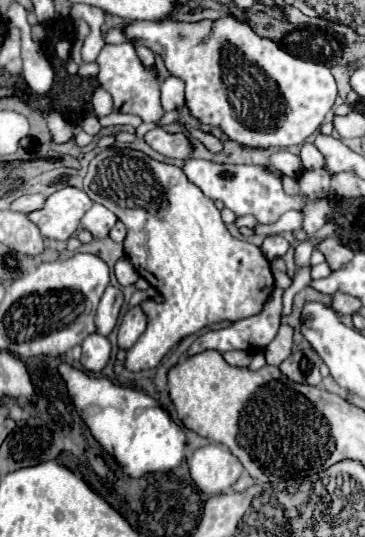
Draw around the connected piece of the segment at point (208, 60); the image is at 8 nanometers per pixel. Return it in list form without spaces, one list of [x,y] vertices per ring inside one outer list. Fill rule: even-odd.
[[[226,17],[226,19],[218,19],[218,21],[204,19],[204,21],[196,21],[196,23],[176,23],[176,21],[150,23],[150,21],[134,21],[134,23],[128,23],[128,25],[124,27],[124,35],[126,35],[130,41],[134,41],[136,45],[148,47],[152,53],[158,53],[158,55],[164,59],[166,69],[168,69],[174,77],[178,77],[178,79],[182,79],[182,81],[186,83],[186,105],[190,107],[190,111],[192,111],[192,115],[194,115],[196,119],[200,119],[200,121],[206,123],[206,125],[216,125],[216,127],[220,127],[220,129],[224,131],[224,135],[228,135],[230,139],[234,139],[234,141],[238,141],[238,143],[242,143],[242,145],[248,145],[248,147],[292,147],[292,145],[300,145],[300,143],[306,141],[312,133],[316,133],[316,131],[320,129],[322,121],[326,119],[328,111],[332,109],[332,105],[334,105],[334,101],[336,101],[336,83],[334,83],[334,77],[332,77],[328,65],[315,63],[318,61],[306,61],[306,59],[296,59],[296,57],[292,57],[292,55],[286,53],[280,45],[276,45],[276,43],[270,41],[270,39],[268,39],[268,41],[262,39],[260,35],[256,35],[256,33],[250,29],[250,25],[240,23],[240,21],[234,19],[234,17]],[[262,71],[264,71],[264,75],[266,75],[268,79],[272,79],[272,81],[276,83],[278,97],[272,97],[272,81],[262,81]],[[306,75],[316,75],[316,93],[314,93],[312,99],[310,99],[310,97],[302,97],[302,95],[306,95],[306,87],[304,87],[306,83],[300,83],[300,81],[306,81]]]

